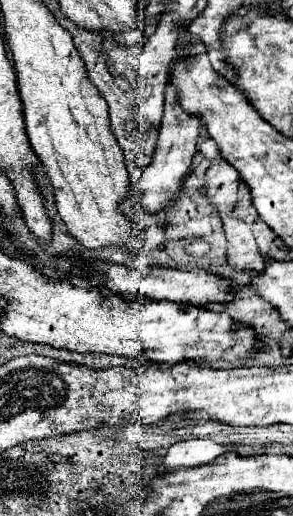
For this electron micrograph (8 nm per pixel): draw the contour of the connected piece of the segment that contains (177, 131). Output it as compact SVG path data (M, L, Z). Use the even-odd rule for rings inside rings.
M169 82L165 88L165 112L161 120L161 132L159 132L157 148L153 154L153 162L143 170L143 176L141 176L141 188L143 188L141 208L143 210L163 214L177 200L177 194L183 188L183 178L197 152L195 146L197 146L199 128L201 128L199 118L195 114L185 112L185 108L181 108L179 98L177 98L177 88Z

